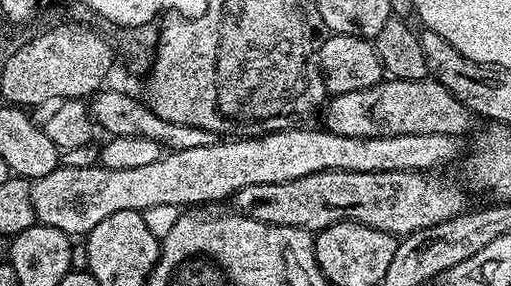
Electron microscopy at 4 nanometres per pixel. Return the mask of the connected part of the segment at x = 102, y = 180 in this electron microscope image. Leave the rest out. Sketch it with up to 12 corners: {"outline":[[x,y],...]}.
{"outline":[[269,131],[151,165],[31,183],[35,218],[86,236],[122,211],[213,205],[325,171],[437,169],[464,140]]}

